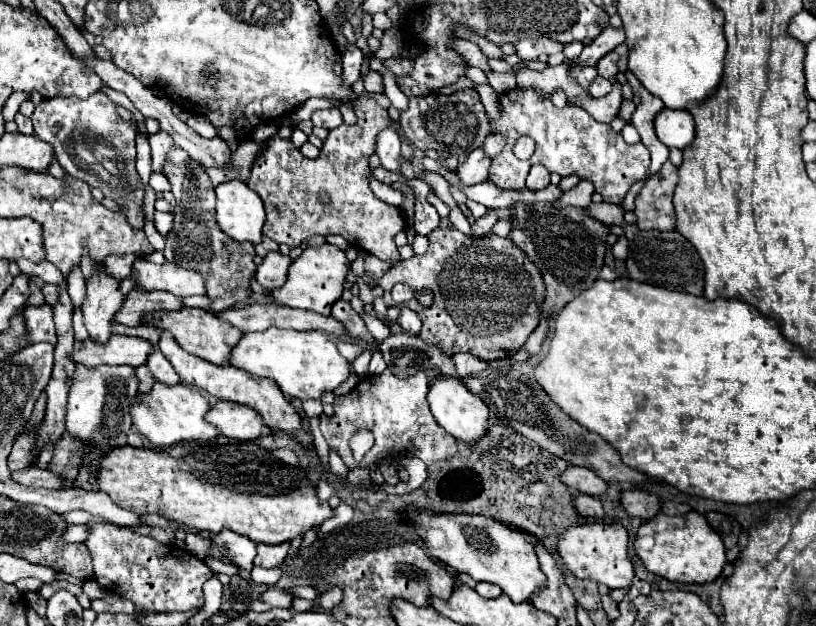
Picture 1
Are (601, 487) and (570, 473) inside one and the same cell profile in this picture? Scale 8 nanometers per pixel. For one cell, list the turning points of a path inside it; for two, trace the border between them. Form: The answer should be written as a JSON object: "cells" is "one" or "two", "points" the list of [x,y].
{"cells":"one","points":[[586,484]]}

